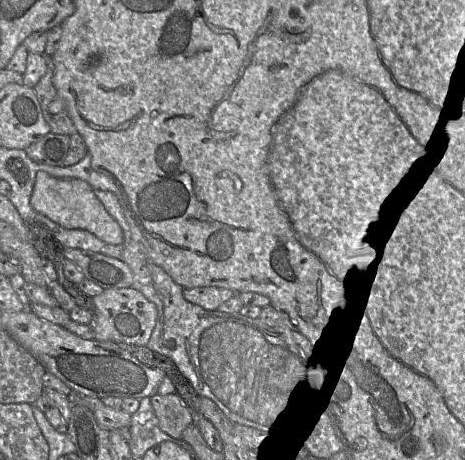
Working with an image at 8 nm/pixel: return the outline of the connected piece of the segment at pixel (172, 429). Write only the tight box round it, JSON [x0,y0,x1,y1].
[151,393,193,439]

